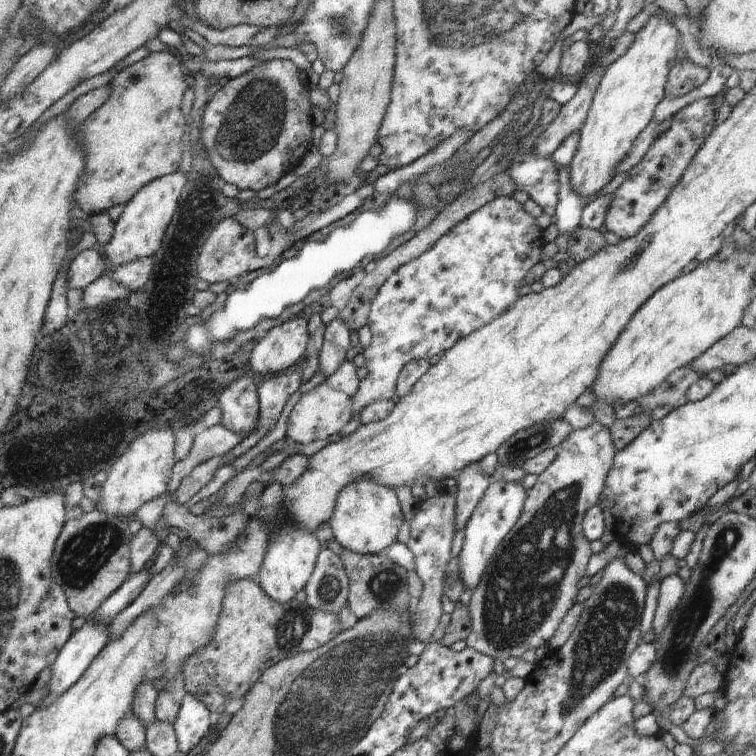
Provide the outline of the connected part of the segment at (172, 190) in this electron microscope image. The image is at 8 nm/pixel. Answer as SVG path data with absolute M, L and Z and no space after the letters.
M176 170L172 174L148 182L125 204L120 218L115 222L115 230L110 243L98 246L112 268L118 268L126 262L133 262L140 258L152 257L158 252L164 232L166 232L168 224L172 222L172 216L178 206L178 198L182 194L186 182L187 174Z

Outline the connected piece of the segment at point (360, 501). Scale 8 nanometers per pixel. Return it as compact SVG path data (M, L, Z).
M361 477L346 485L337 496L332 518L329 520L333 538L344 549L359 554L376 555L397 542L404 522L396 490L374 483L369 477Z

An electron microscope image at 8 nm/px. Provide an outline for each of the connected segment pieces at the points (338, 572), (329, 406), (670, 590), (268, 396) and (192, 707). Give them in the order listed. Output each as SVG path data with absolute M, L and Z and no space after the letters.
M322 548L320 554L317 554L314 570L303 589L307 596L305 603L311 609L338 615L342 632L352 628L358 622L359 619L348 608L349 580L343 562L340 556L336 555L331 549Z
M323 382L306 394L302 394L287 420L286 436L291 442L298 444L324 440L328 436L338 434L353 416L353 403L350 397Z
M678 574L668 575L661 580L660 596L658 596L658 608L654 618L653 629L655 638L653 644L659 642L658 636L668 624L668 620L675 615L676 606L684 594L685 583Z
M301 368L292 372L292 374L278 373L278 376L266 378L257 388L259 396L259 420L257 427L253 430L250 436L241 440L238 446L235 446L227 454L222 457L222 464L218 467L233 463L235 459L256 446L276 424L276 420L282 412L282 408L286 406L286 402L303 383L301 377Z
M187 694L174 722L178 752L186 755L204 736L207 736L214 717L208 707L195 696Z

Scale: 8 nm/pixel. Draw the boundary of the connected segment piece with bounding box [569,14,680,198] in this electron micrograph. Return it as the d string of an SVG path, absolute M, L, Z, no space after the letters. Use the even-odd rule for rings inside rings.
M651 14L646 26L634 34L632 46L605 70L571 161L570 186L582 198L598 196L614 176L618 162L626 158L636 138L652 121L654 110L664 99L664 86L677 62L680 30L666 14Z

